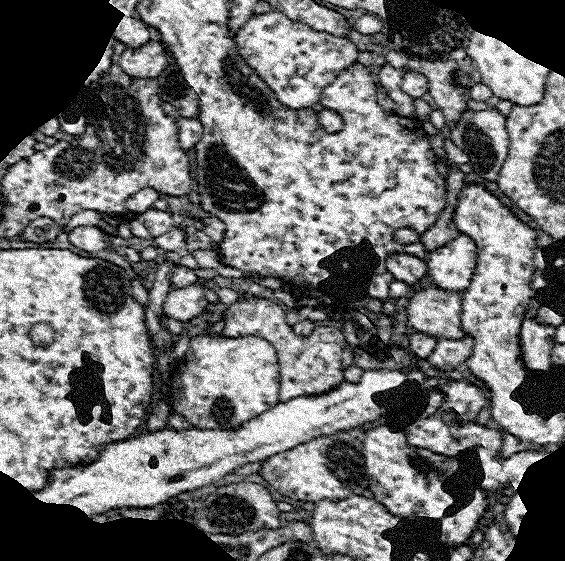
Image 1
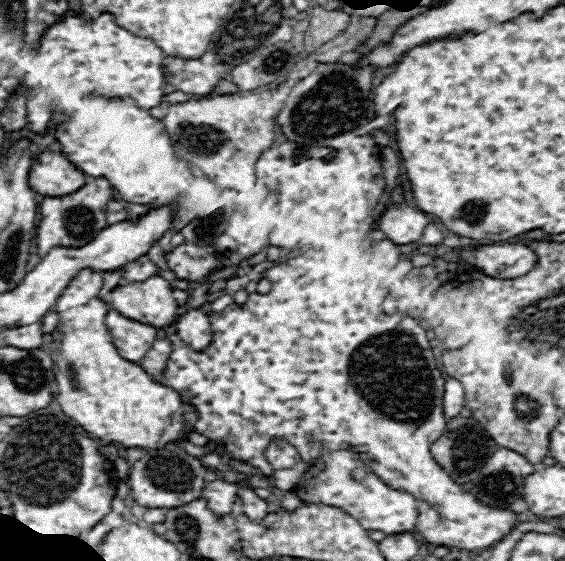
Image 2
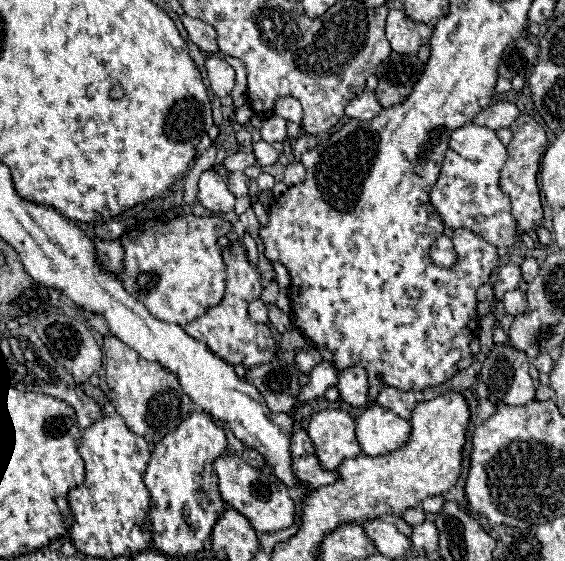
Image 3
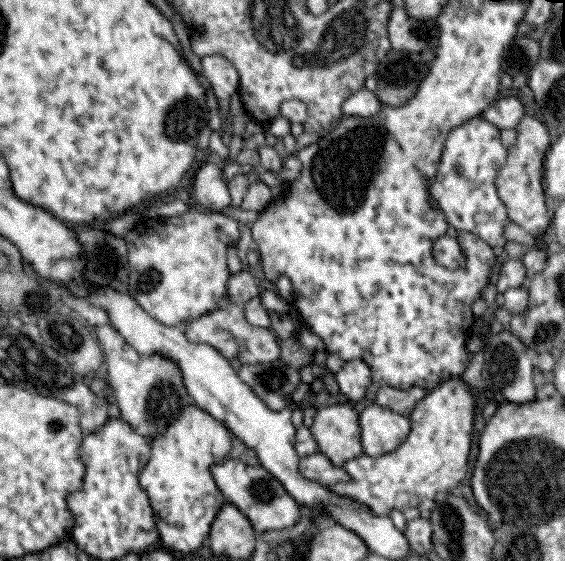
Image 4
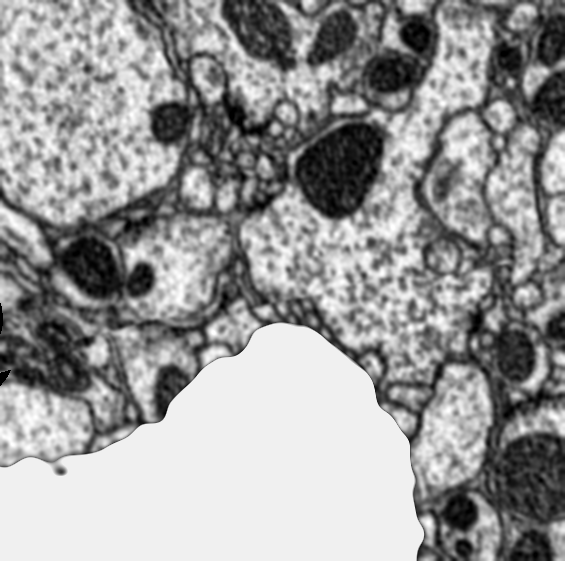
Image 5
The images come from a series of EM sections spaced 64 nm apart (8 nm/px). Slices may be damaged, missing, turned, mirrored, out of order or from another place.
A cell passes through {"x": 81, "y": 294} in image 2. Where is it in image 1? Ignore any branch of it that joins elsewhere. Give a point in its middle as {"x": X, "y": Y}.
{"x": 447, "y": 354}

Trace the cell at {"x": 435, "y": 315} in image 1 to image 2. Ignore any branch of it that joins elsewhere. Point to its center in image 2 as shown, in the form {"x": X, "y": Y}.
{"x": 151, "y": 303}

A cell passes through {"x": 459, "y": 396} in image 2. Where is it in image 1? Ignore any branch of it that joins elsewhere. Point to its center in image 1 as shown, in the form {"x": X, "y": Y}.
{"x": 190, "y": 131}

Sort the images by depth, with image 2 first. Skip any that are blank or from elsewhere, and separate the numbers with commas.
2, 5, 4, 3, 1

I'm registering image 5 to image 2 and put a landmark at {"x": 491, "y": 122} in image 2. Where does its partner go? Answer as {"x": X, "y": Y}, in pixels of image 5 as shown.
{"x": 75, "y": 126}

